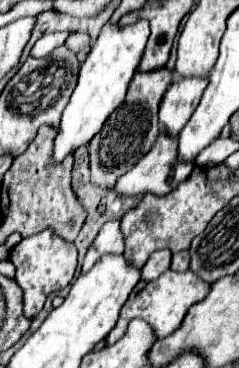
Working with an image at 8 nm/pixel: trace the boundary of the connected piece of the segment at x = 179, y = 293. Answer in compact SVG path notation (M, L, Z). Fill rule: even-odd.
M167 271L165 275L161 275L159 279L155 281L139 281L137 287L133 289L131 297L127 299L127 303L123 305L121 309L121 315L119 315L119 321L117 325L111 329L111 333L107 335L105 343L107 345L113 345L117 343L125 331L127 331L127 323L133 319L133 317L139 317L143 321L147 321L155 333L157 339L163 339L167 335L171 335L175 329L179 329L183 317L187 315L189 307L195 305L197 301L205 299L205 295L209 293L209 285L203 283L197 275L193 275L191 271L185 271L185 273L177 273L177 271Z

